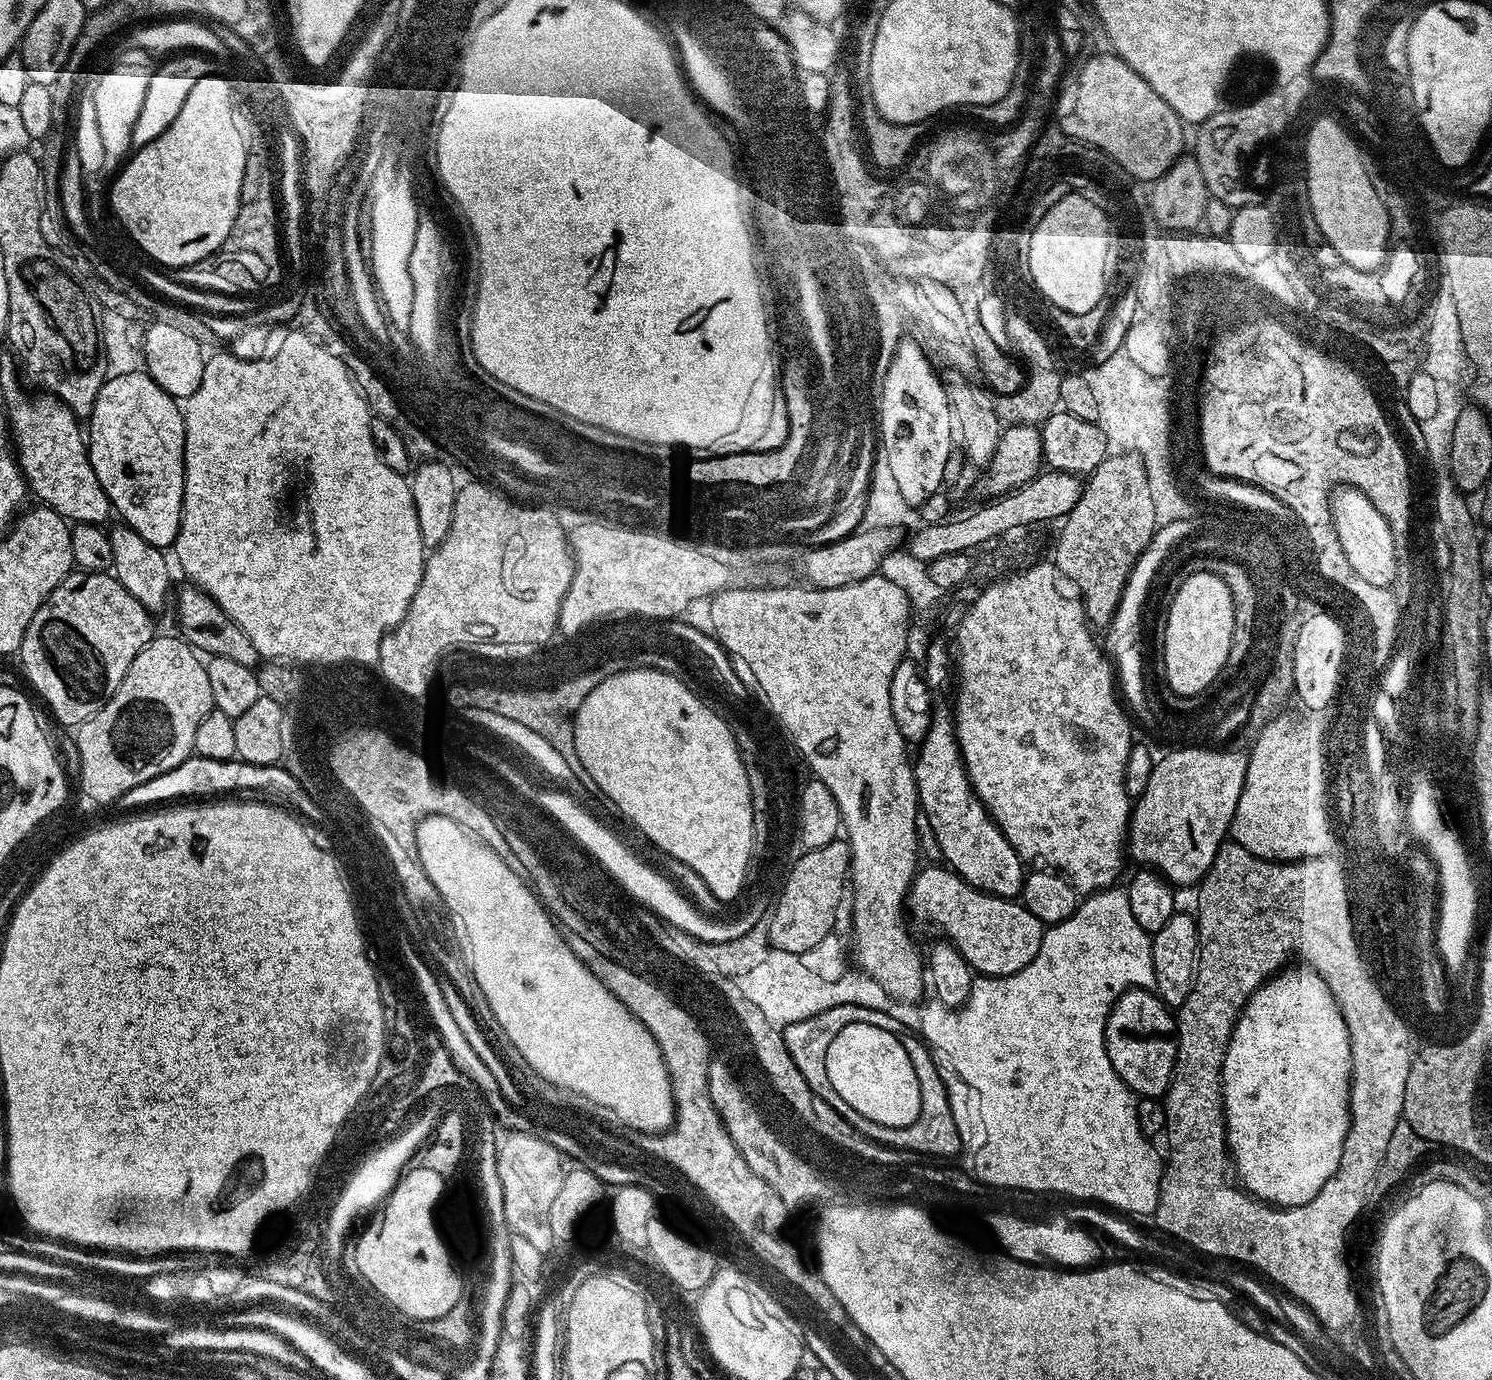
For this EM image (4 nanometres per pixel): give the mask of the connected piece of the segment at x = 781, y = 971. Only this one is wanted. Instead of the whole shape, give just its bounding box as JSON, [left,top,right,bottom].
[736,950,921,1031]

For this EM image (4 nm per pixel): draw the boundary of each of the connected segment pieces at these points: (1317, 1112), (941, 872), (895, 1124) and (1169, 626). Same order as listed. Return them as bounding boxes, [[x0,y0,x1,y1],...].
[[1224,966,1352,1208],[906,867,1046,976],[828,1026,920,1128],[1163,572,1234,697]]

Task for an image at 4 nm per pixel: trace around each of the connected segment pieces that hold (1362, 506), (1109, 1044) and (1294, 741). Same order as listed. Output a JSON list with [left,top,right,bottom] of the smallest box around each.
[[1330,487,1398,589],[1104,988,1176,1098],[1230,714,1334,862]]

